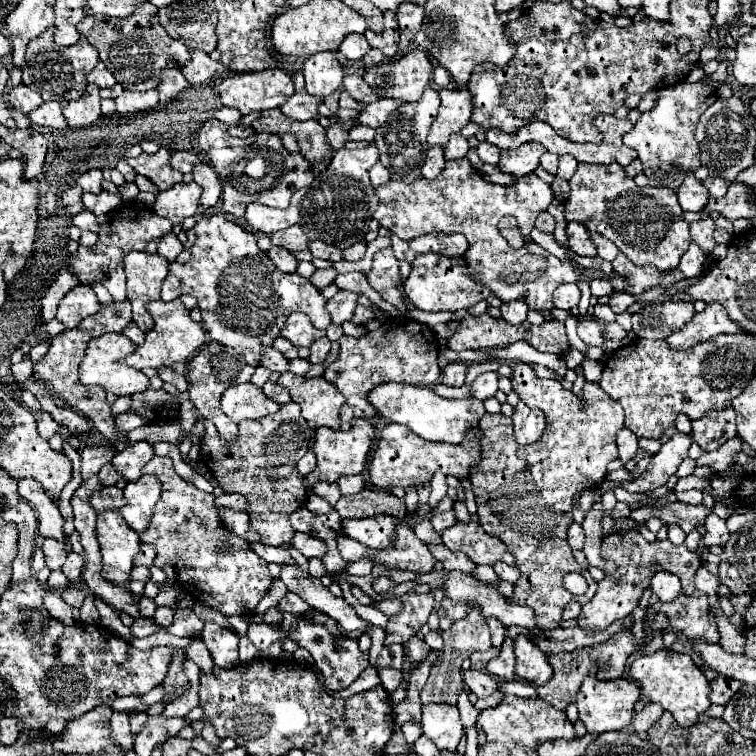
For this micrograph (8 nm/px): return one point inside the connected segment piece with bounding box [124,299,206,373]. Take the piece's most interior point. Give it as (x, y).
(175, 338)

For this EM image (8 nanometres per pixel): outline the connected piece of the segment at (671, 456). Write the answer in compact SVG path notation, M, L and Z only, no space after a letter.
M676 433L674 439L662 445L662 449L652 457L650 467L624 485L630 493L650 493L656 487L662 487L672 473L676 473L678 465L688 457L688 449L692 445L692 437L684 433Z

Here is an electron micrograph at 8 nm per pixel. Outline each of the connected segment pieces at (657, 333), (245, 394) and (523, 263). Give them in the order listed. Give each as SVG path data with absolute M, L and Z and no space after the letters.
M664 301L646 305L632 315L632 331L640 339L666 339L666 335L682 331L682 327L686 327L694 315L696 309L690 301Z
M244 383L230 387L222 395L222 411L234 421L240 423L244 419L260 419L272 415L280 409L278 403L266 399L264 391L254 383Z
M468 159L448 161L446 169L436 179L418 179L414 183L404 181L388 181L376 189L380 199L374 219L390 229L400 239L414 239L426 233L442 231L442 233L462 233L470 247L464 259L470 265L470 275L490 287L502 301L522 299L528 303L530 309L536 311L550 311L552 309L552 293L562 283L578 283L580 273L588 281L604 279L610 281L612 289L618 293L626 291L626 279L622 281L620 275L606 275L598 269L580 269L568 261L560 261L558 257L550 255L536 243L526 243L520 249L508 245L508 241L498 231L498 221L504 215L514 215L520 223L522 233L530 233L534 229L534 221L538 213L546 211L552 203L552 189L548 183L538 179L534 173L522 177L512 187L502 187L486 181L480 171L472 167Z

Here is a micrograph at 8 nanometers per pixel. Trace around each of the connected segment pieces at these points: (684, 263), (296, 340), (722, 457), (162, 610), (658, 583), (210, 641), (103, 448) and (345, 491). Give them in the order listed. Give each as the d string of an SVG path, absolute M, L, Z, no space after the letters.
M696 243L690 245L690 249L682 255L680 259L680 271L684 273L684 277L696 277L702 271L702 265L706 261L704 251L700 251L700 247Z
M292 313L292 315L288 315L288 319L286 319L286 325L284 325L284 329L282 329L282 337L290 339L296 347L300 347L300 345L310 347L318 337L322 337L322 331L318 331L318 329L310 323L310 319L308 319L306 315L302 315L302 313Z
M734 437L734 439L728 439L722 447L718 447L716 451L712 453L702 453L698 459L696 459L696 465L706 465L710 467L710 471L714 475L722 475L726 471L734 471L736 467L736 461L734 461L734 455L740 453L744 449L744 441L740 437Z
M158 607L156 613L154 613L154 621L162 627L168 627L170 621L172 621L172 615L174 615L174 611L170 607Z
M658 571L652 577L650 587L660 601L674 601L680 595L680 579L670 571Z
M206 623L202 629L202 641L206 643L214 665L222 669L234 669L238 661L238 637L216 623Z
M92 445L82 451L82 481L96 475L104 463L114 457L114 449L110 445Z
M356 475L356 477L342 477L342 479L338 479L338 487L340 487L342 495L354 495L354 493L364 489L364 479L360 475Z

